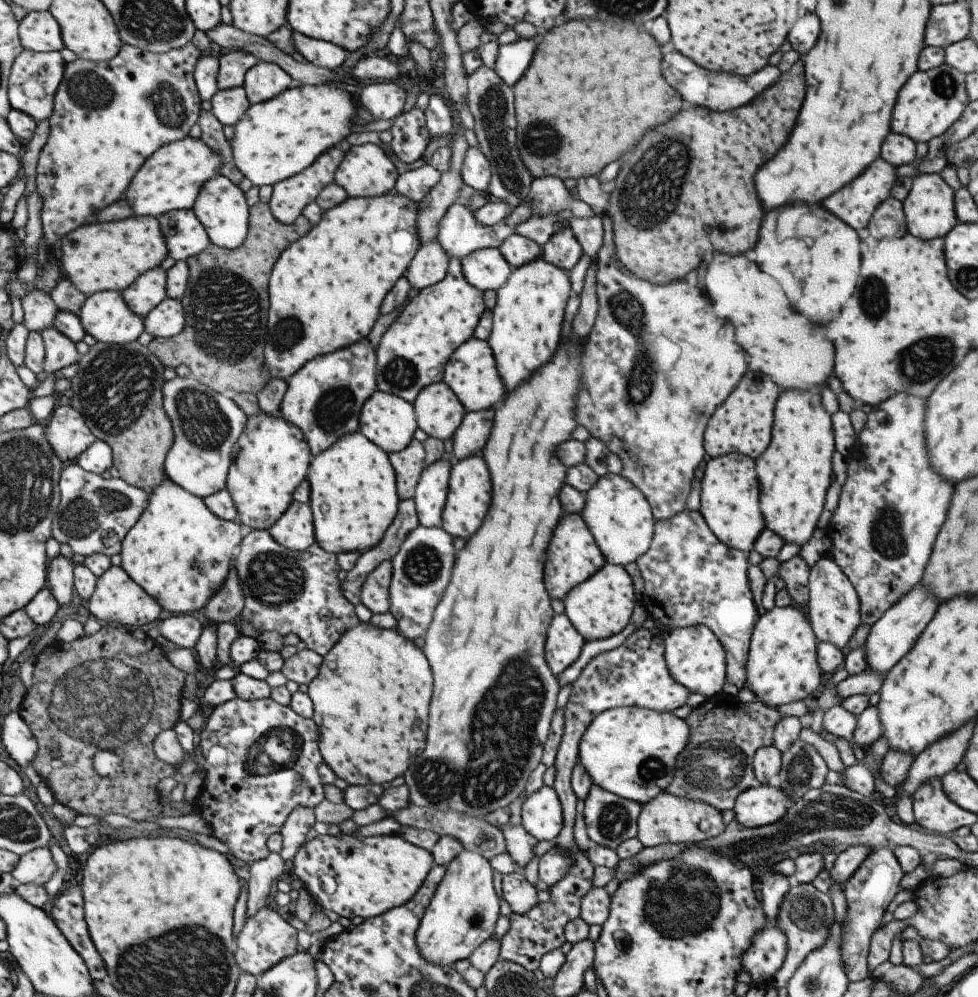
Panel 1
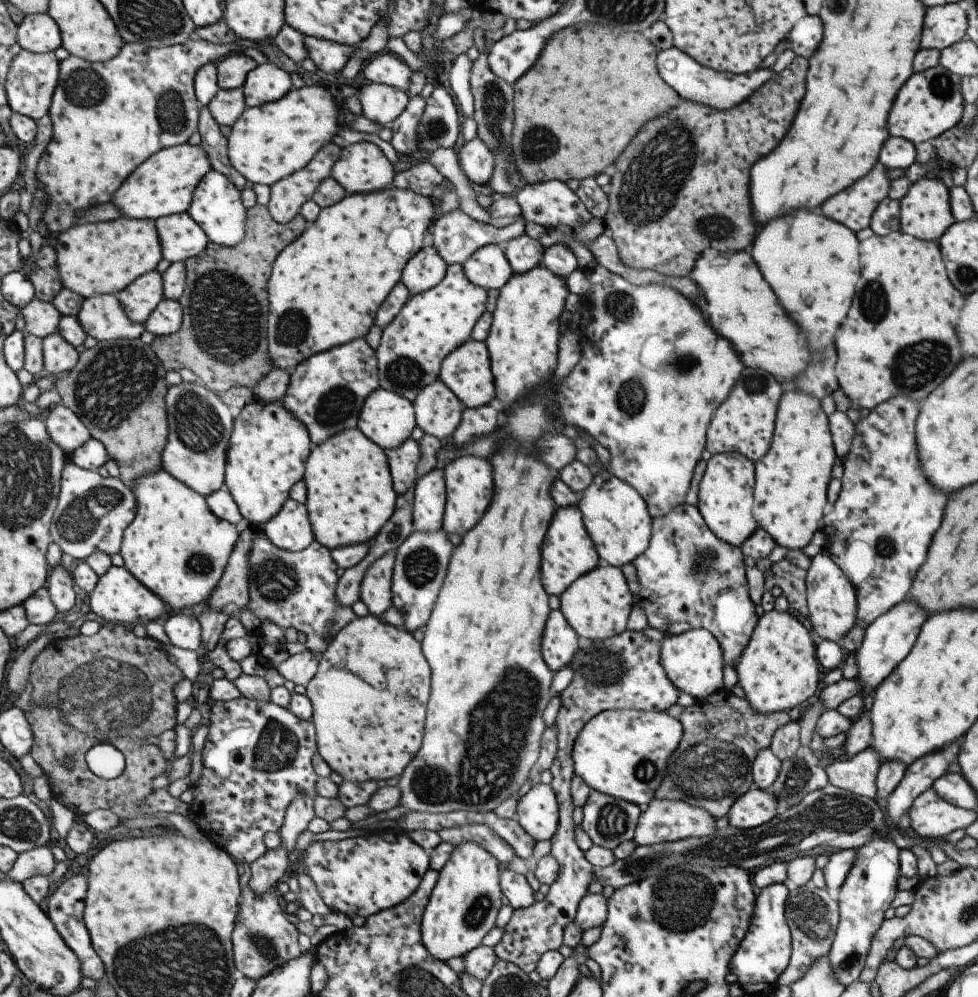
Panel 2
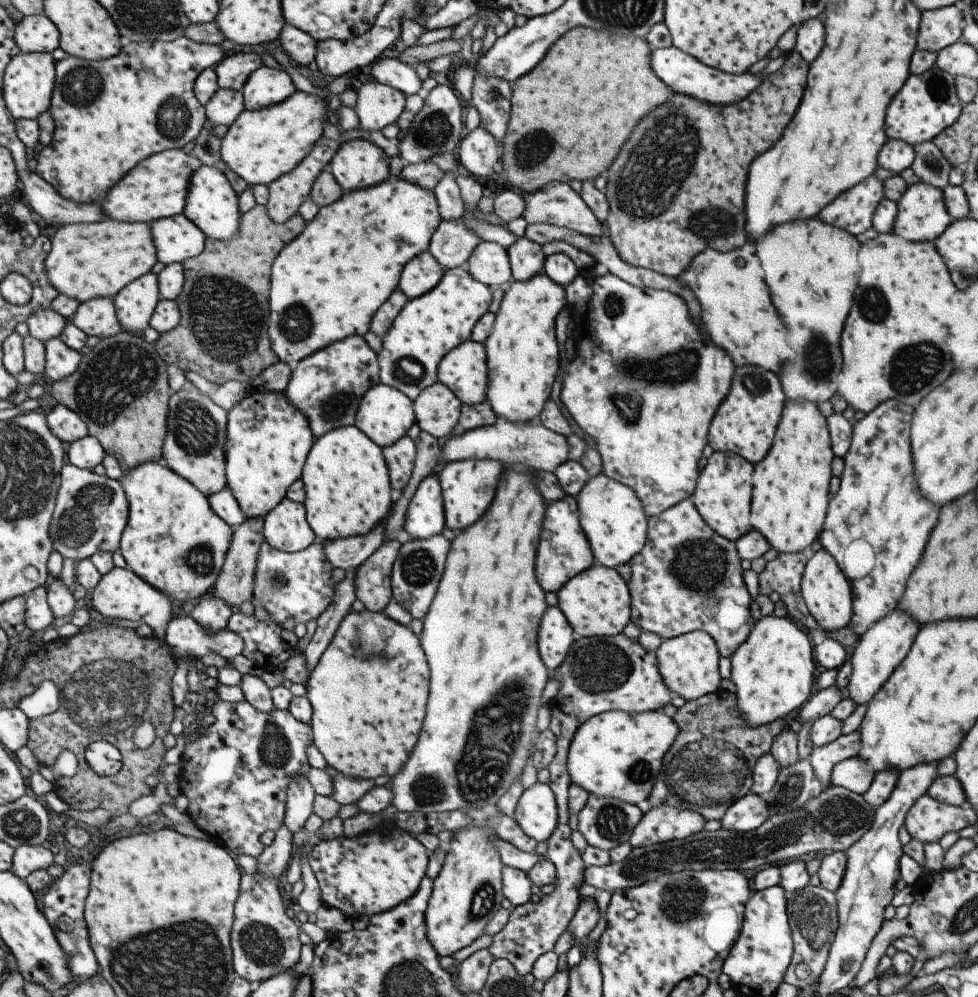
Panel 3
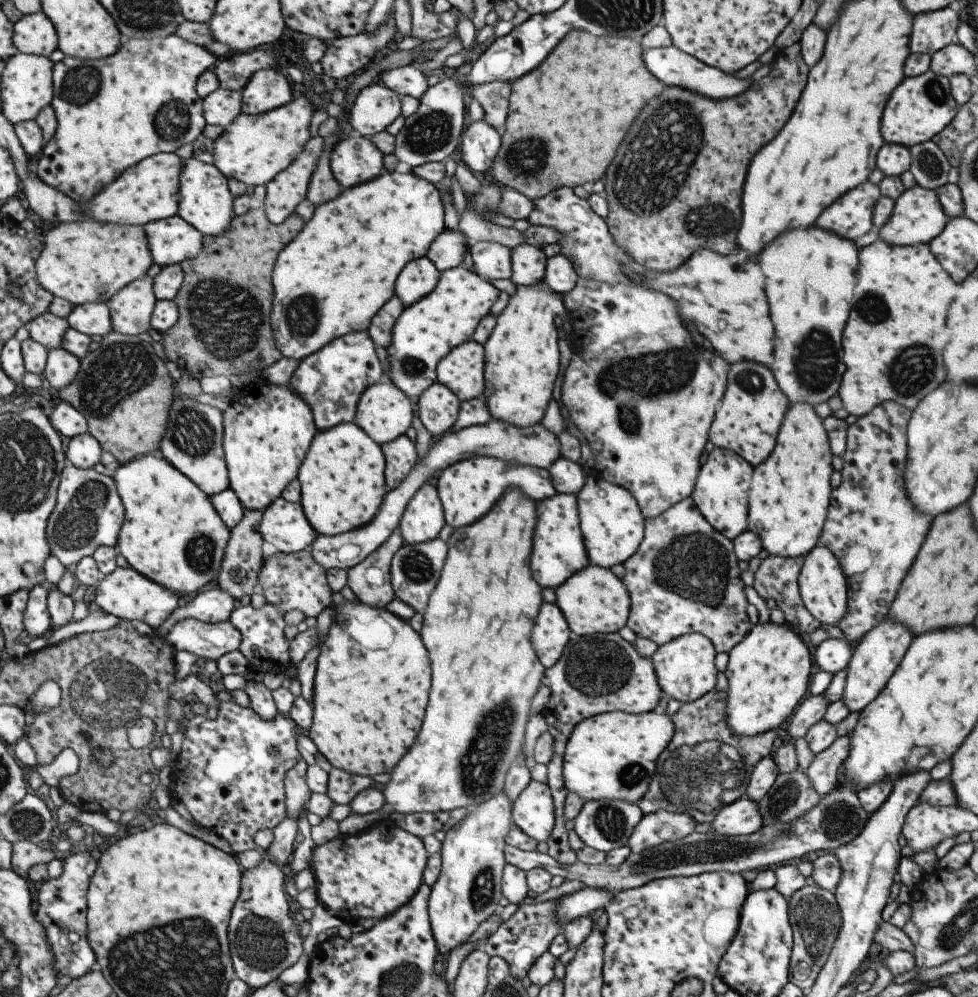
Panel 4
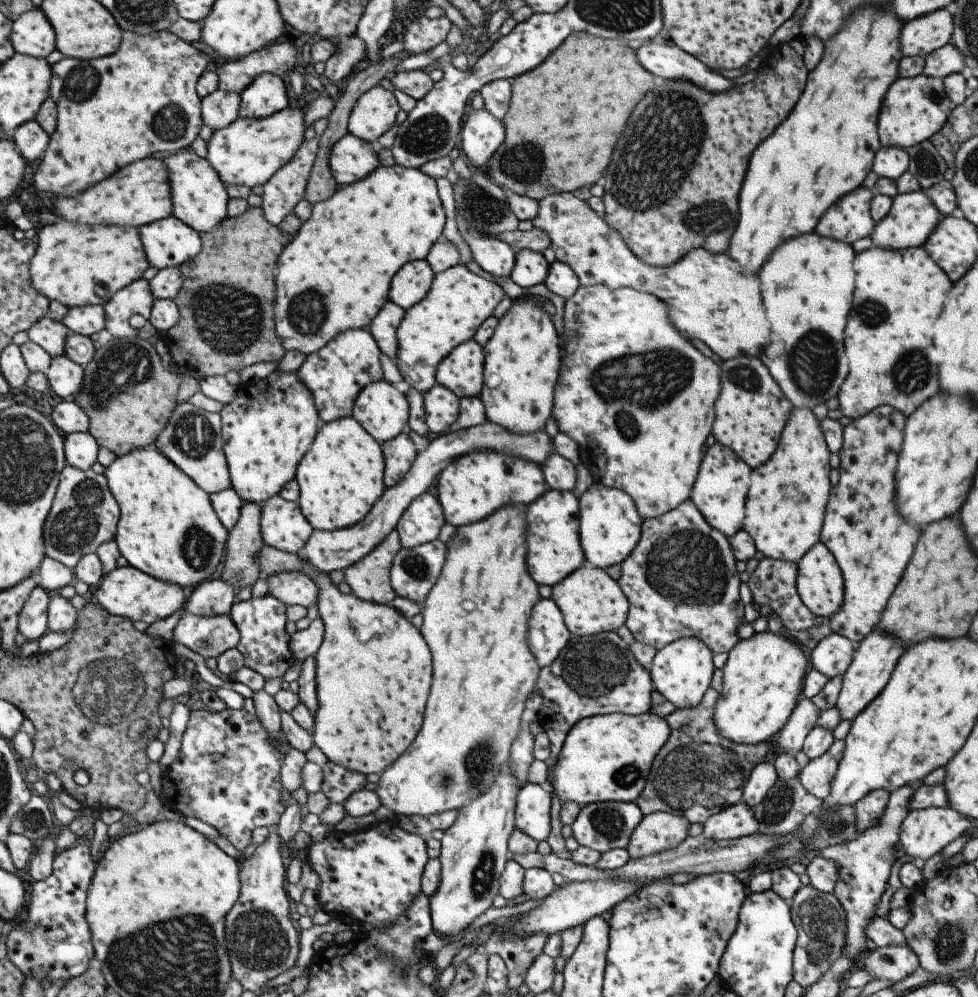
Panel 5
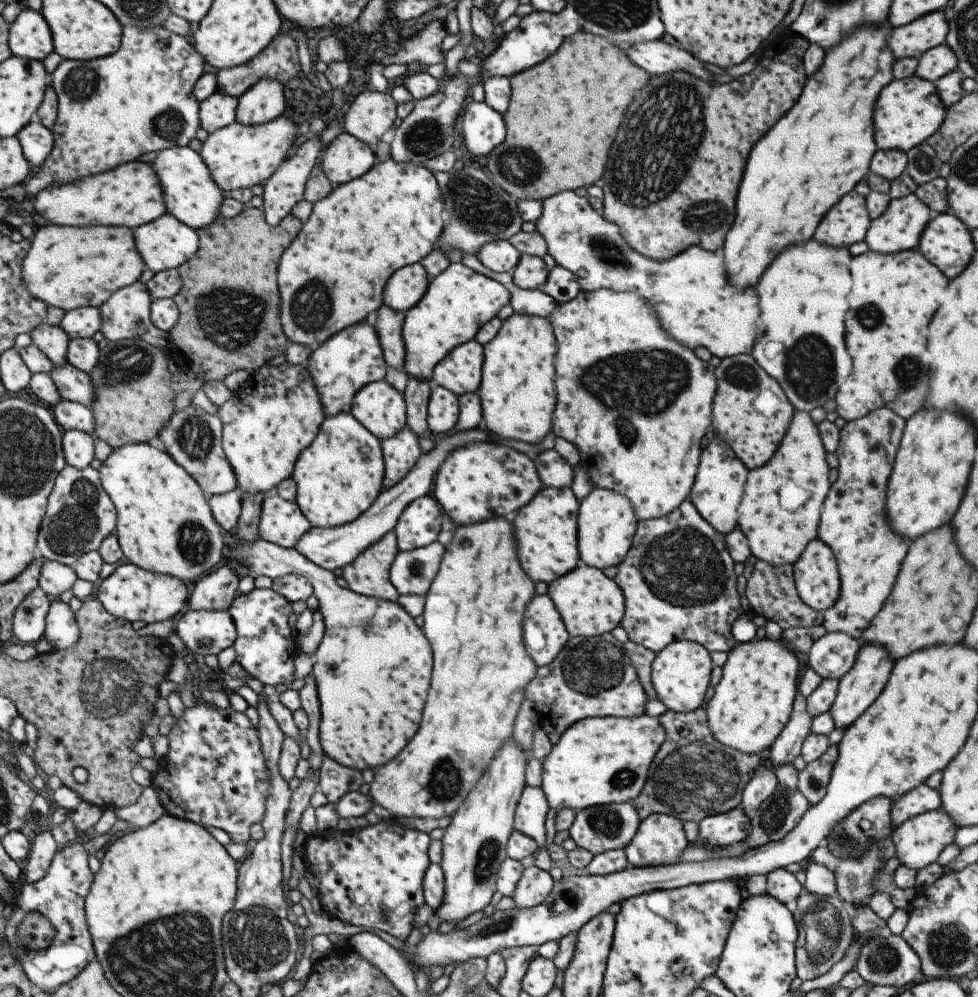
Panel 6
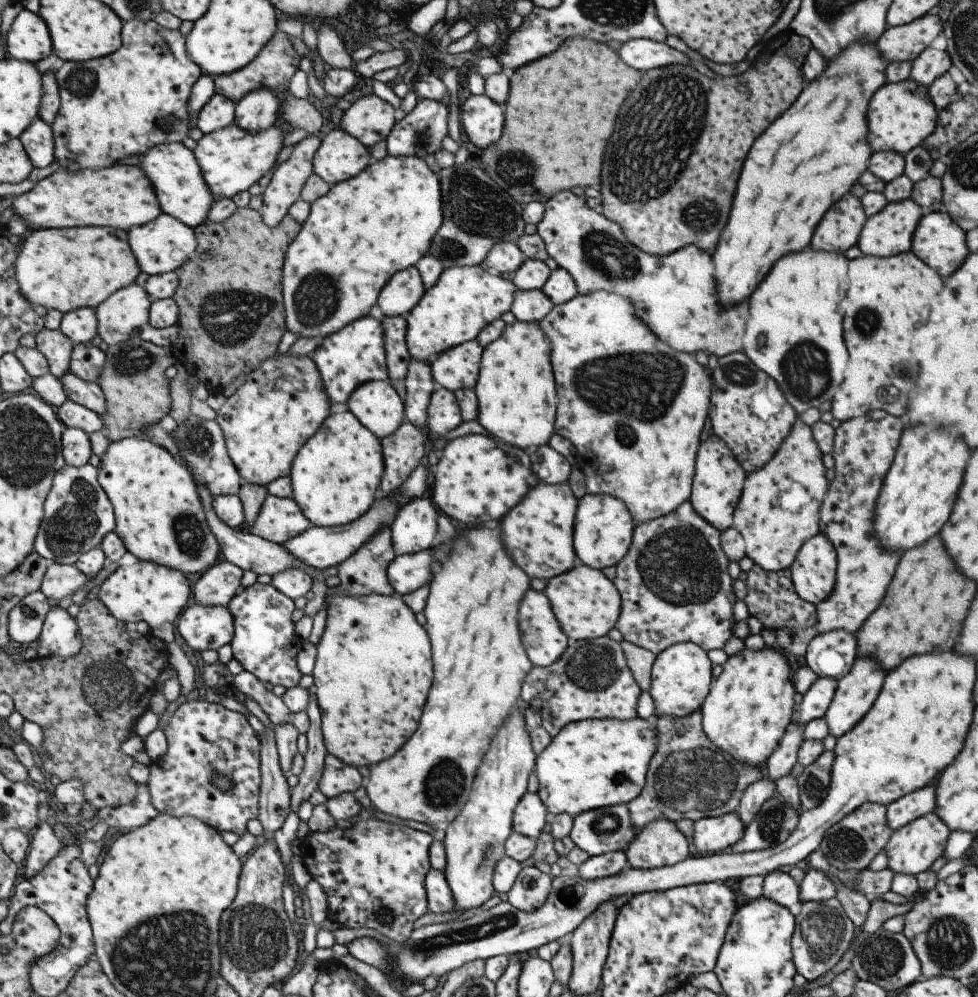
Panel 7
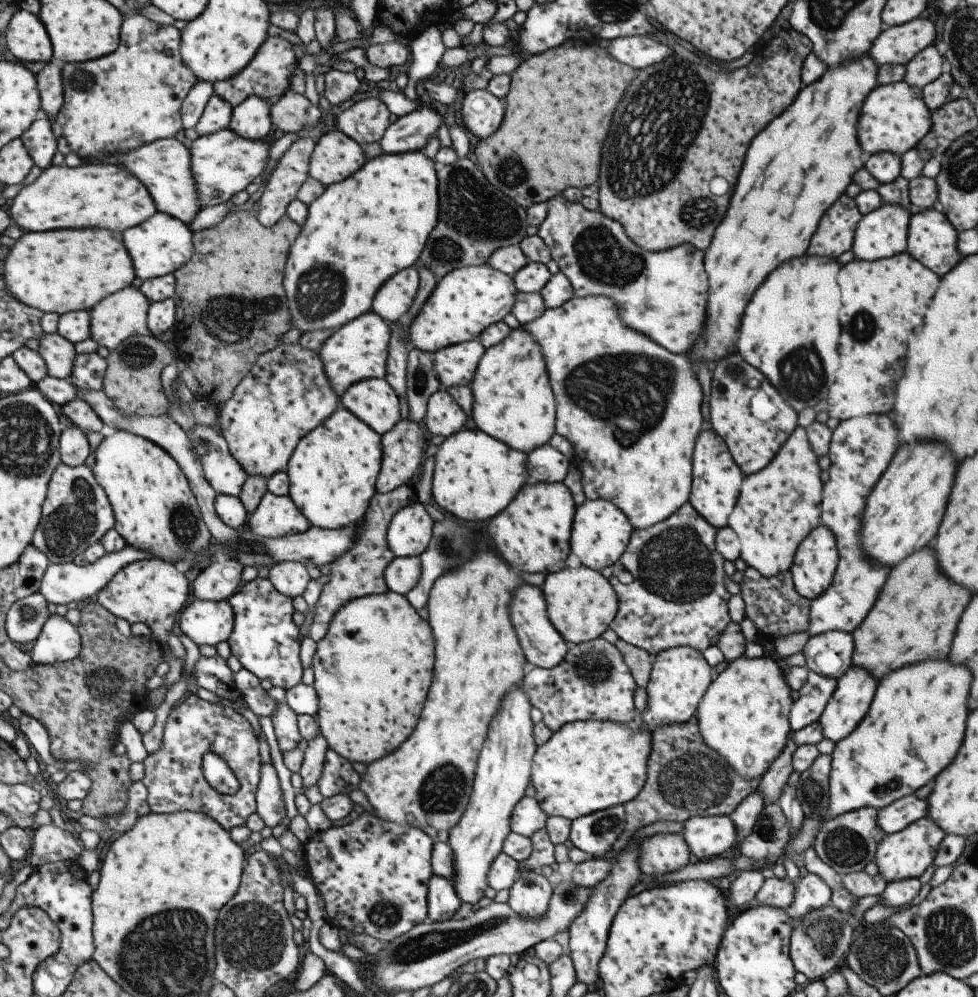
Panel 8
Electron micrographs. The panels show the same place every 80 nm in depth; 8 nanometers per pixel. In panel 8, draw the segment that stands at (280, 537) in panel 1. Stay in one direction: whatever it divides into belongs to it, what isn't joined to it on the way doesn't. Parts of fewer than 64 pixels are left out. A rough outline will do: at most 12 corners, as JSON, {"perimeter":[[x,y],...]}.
{"perimeter":[[266,490],[244,526],[274,539],[311,525],[288,495]]}

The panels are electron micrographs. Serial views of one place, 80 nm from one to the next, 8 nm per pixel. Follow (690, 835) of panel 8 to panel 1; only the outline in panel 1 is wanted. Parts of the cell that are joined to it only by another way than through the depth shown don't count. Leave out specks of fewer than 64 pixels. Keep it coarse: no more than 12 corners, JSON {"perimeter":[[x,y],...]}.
{"perimeter":[[759,784],[737,795],[734,820],[757,828],[781,822],[794,800]]}

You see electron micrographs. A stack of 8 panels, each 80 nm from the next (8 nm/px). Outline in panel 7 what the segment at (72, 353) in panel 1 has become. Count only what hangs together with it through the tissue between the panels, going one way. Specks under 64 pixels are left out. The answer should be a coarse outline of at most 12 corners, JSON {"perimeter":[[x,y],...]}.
{"perimeter":[[71,370],[60,381],[68,398],[101,416],[107,399],[98,382]]}

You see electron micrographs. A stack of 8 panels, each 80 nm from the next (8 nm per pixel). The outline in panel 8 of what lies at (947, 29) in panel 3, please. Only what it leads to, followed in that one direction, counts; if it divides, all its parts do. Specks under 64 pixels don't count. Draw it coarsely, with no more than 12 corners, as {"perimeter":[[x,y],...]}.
{"perimeter":[[927,18],[885,28],[869,56],[875,64],[906,65],[933,44]]}

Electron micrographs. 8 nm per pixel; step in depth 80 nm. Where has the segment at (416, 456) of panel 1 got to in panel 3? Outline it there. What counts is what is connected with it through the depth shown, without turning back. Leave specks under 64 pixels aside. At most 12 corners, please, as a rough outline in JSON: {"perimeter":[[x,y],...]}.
{"perimeter":[[405,435],[383,447],[390,488],[396,495],[411,476],[414,441]]}

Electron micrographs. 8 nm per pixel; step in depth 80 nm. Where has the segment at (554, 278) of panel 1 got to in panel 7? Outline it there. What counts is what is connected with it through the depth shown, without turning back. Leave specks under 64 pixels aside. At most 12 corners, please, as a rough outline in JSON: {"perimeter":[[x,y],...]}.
{"perimeter":[[535,321],[482,348],[476,421],[529,452],[554,433],[550,344]]}

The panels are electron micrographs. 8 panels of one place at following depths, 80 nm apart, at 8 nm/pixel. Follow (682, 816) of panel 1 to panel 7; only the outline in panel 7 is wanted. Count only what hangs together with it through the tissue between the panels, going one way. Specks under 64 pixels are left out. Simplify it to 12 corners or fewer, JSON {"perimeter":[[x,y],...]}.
{"perimeter":[[653,819],[623,850],[633,868],[672,865],[688,840],[669,819]]}

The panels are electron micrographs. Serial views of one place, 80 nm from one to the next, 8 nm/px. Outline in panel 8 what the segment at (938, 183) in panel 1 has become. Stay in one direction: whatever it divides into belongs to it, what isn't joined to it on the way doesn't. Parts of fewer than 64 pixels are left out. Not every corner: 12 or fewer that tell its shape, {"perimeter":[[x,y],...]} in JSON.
{"perimeter":[[883,203],[854,230],[855,259],[906,250],[915,208]]}

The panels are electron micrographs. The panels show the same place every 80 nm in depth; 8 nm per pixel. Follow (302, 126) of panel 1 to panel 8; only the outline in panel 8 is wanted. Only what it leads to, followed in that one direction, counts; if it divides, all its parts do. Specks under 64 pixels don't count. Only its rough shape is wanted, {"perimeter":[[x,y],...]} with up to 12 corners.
{"perimeter":[[229,128],[189,146],[202,207],[259,178],[270,146]]}

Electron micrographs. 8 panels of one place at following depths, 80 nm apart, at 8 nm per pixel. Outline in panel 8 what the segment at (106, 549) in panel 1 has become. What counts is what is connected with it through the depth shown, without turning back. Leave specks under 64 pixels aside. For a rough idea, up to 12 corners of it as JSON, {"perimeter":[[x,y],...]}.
{"perimeter":[[62,462],[33,544],[73,563],[116,528],[94,469]]}

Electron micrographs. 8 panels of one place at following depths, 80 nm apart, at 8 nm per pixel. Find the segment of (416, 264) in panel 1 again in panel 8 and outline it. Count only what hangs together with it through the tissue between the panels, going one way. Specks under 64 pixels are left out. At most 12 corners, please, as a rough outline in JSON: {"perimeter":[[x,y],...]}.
{"perimeter":[[415,266],[377,289],[370,310],[389,324],[410,309],[419,288]]}

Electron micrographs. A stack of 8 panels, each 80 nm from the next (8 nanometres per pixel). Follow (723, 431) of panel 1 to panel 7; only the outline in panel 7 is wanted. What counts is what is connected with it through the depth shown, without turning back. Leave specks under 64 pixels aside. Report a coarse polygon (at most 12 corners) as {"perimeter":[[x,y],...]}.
{"perimeter":[[741,352],[717,360],[709,422],[745,472],[797,418]]}

